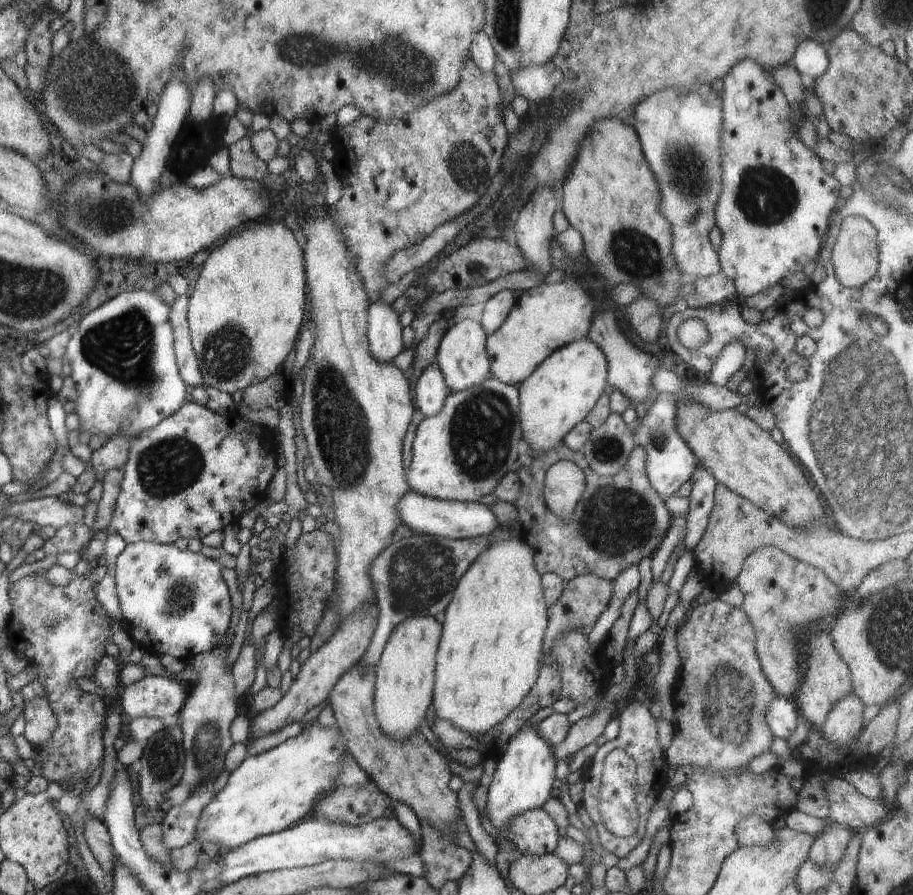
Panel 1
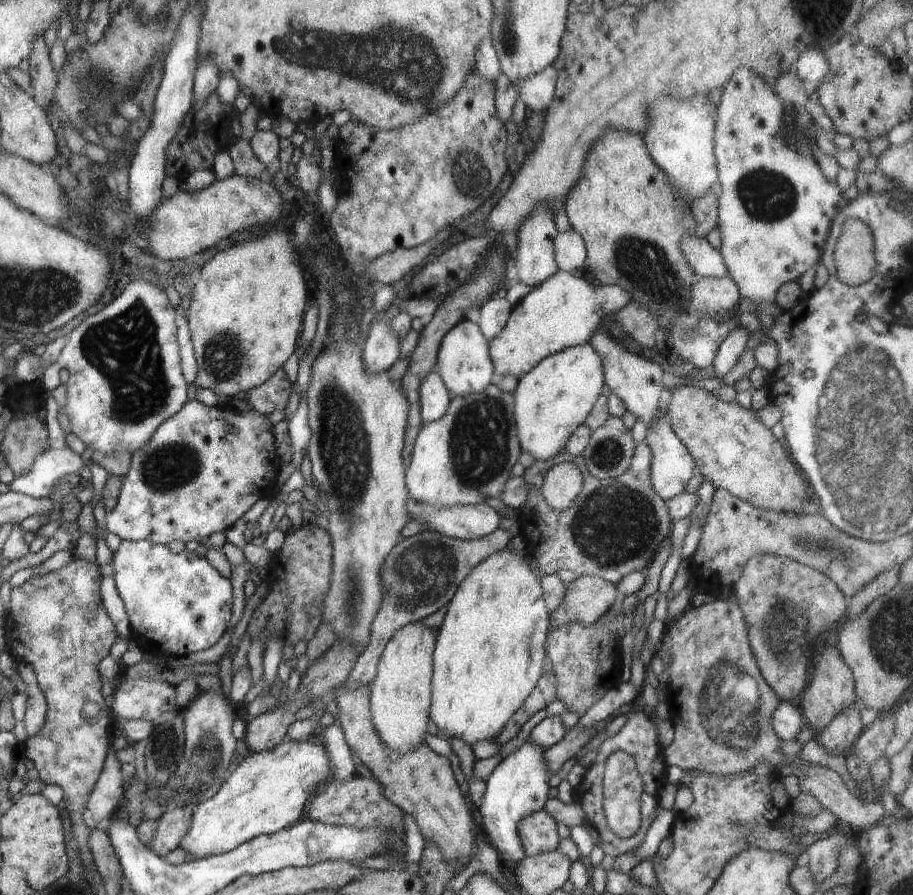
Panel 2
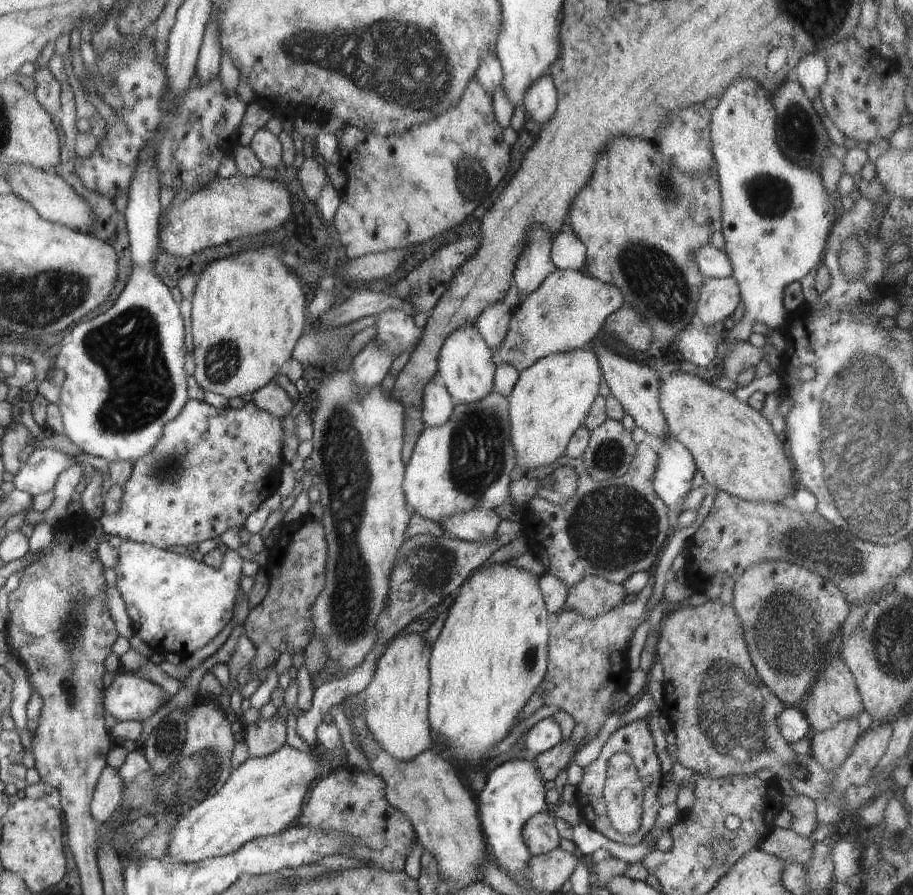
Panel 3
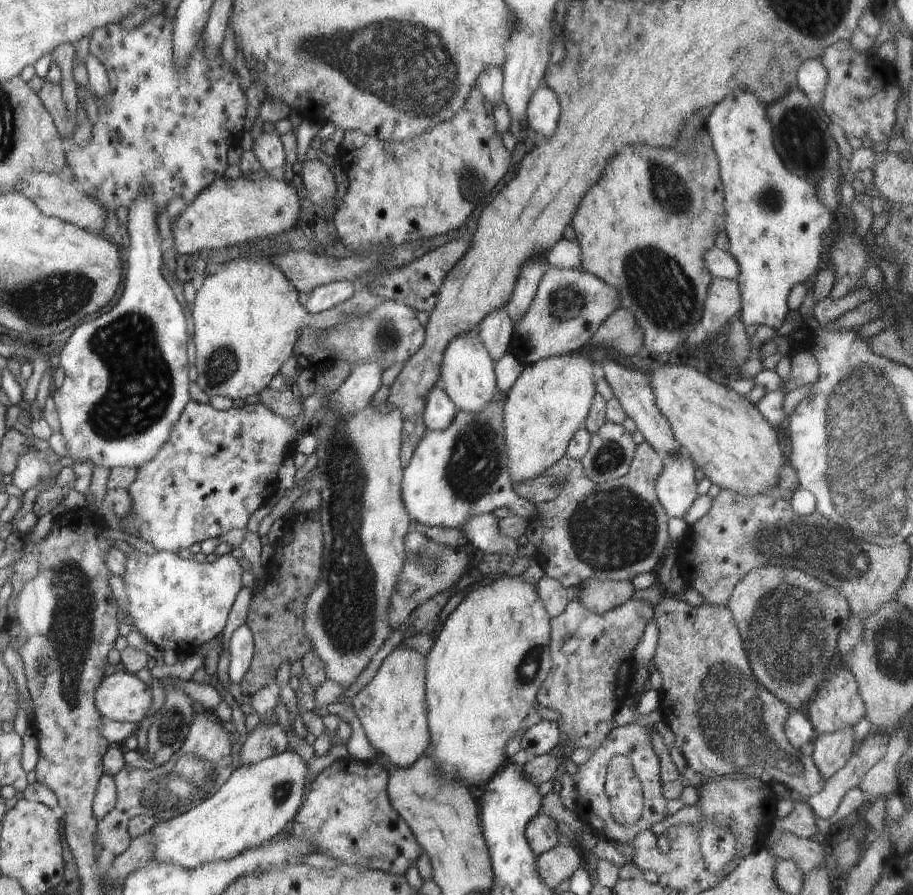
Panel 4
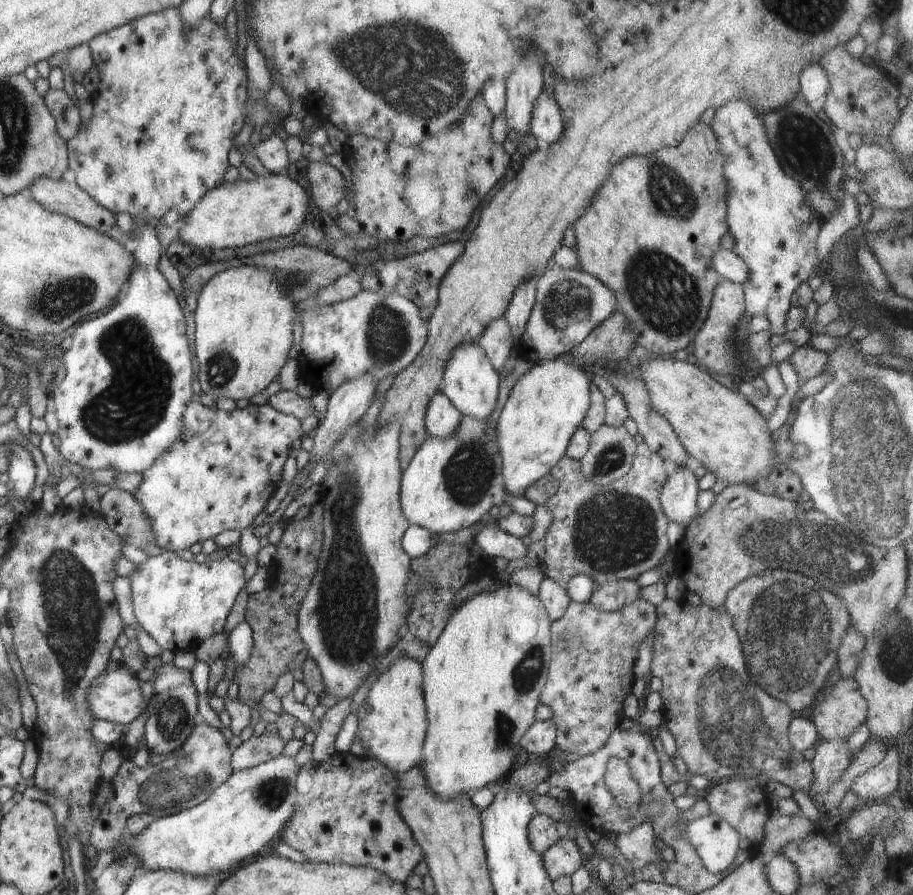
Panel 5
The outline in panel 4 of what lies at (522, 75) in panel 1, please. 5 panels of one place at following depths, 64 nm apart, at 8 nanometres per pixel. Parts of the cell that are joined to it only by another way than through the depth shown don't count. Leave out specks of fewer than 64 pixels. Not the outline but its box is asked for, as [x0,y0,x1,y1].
[525,83,560,139]

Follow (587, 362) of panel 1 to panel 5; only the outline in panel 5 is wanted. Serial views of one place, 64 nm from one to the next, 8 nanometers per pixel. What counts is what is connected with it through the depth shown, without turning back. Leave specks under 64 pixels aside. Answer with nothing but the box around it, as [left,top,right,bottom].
[495,357,590,496]

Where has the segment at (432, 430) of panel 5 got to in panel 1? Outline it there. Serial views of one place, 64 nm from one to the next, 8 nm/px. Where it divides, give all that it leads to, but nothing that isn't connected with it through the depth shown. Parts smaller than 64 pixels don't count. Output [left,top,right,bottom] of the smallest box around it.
[414,363,450,416]

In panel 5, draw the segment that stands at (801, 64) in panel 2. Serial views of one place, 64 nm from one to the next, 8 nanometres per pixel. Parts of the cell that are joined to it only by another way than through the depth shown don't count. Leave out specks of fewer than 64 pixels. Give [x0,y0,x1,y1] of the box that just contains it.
[799,63,830,112]

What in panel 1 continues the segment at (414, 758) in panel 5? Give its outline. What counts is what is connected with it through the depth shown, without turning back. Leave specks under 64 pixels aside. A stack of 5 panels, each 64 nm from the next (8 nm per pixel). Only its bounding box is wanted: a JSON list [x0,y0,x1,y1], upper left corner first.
[374,614,442,740]

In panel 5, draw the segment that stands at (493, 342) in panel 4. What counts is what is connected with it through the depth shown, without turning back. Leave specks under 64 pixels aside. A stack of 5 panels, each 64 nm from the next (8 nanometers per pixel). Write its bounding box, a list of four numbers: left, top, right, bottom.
[476,316,513,371]

